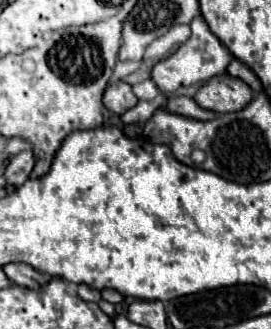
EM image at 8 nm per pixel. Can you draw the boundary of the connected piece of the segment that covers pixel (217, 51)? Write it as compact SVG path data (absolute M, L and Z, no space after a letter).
M195 17L191 21L191 37L187 39L187 43L183 43L171 57L159 61L155 67L153 67L153 73L151 73L151 79L157 83L157 87L161 91L165 89L179 89L183 87L183 83L203 83L203 81L209 81L215 75L223 73L223 61L231 61L233 55L227 51L227 47L209 31L207 23L203 21L203 17Z

